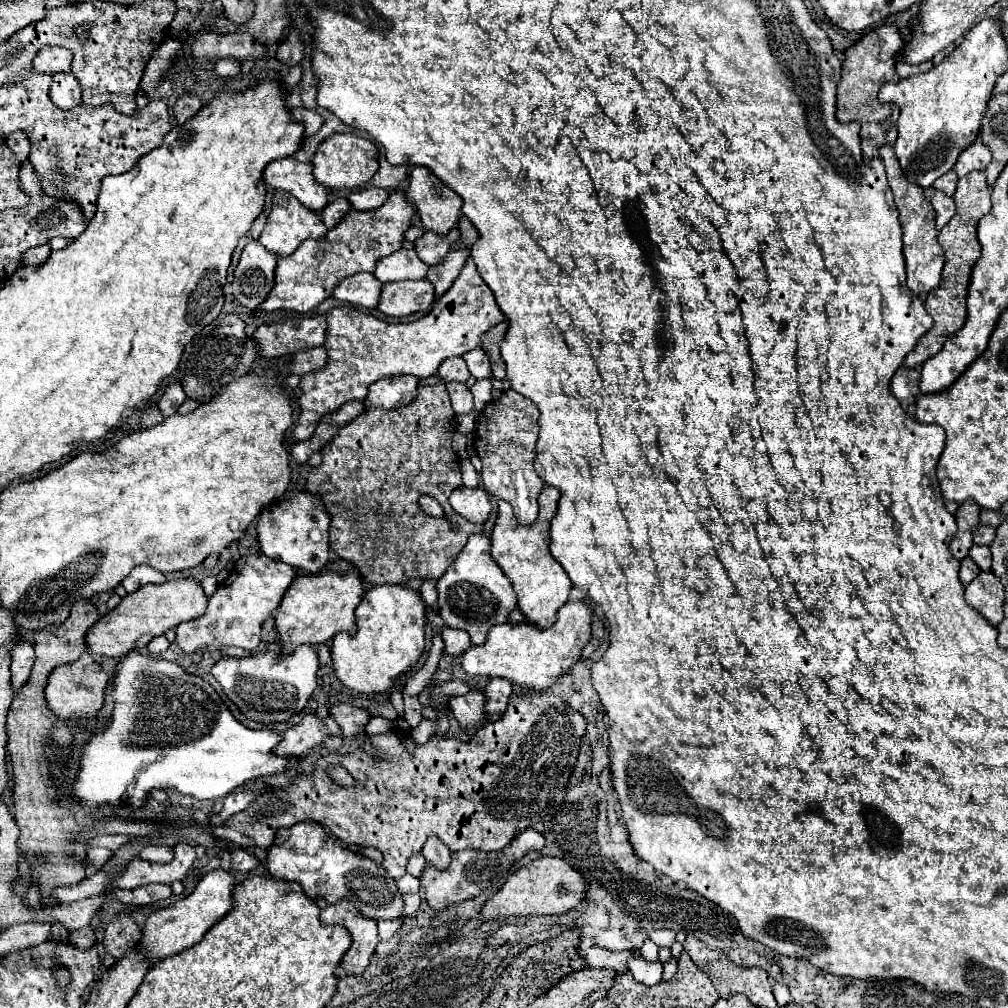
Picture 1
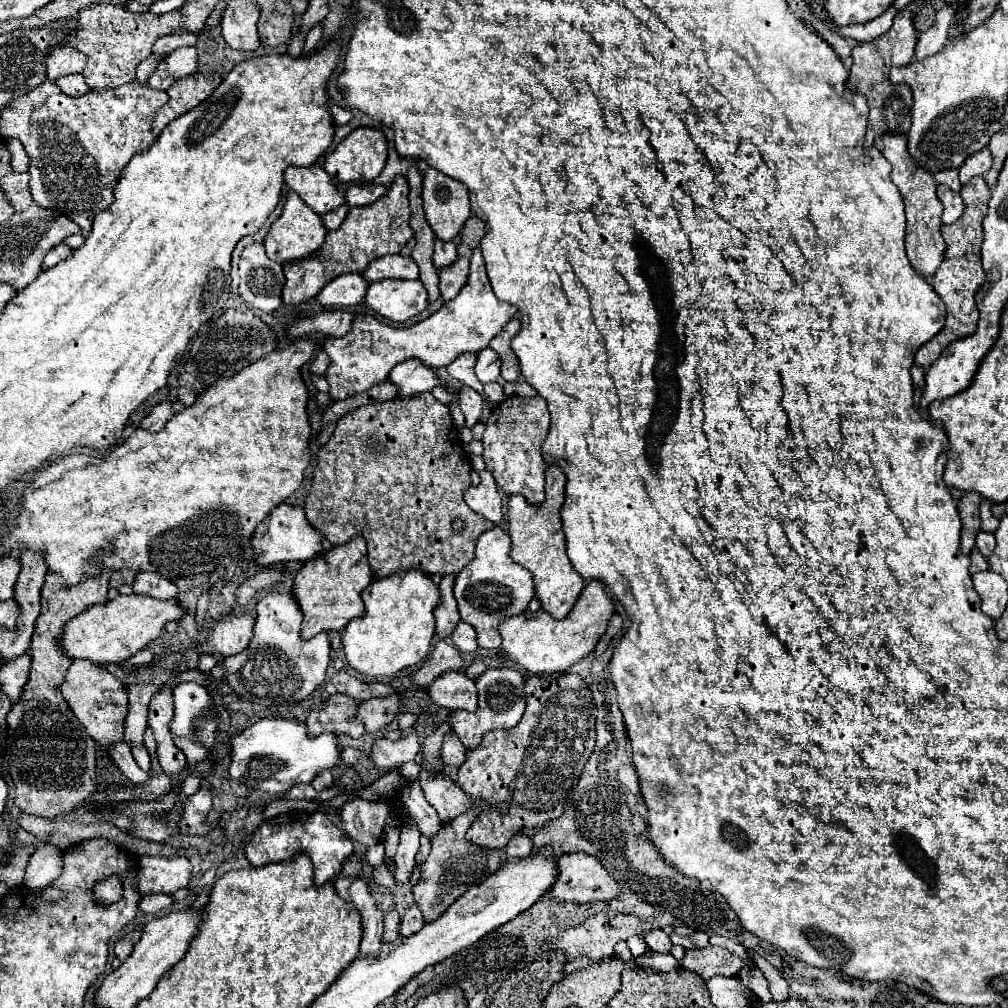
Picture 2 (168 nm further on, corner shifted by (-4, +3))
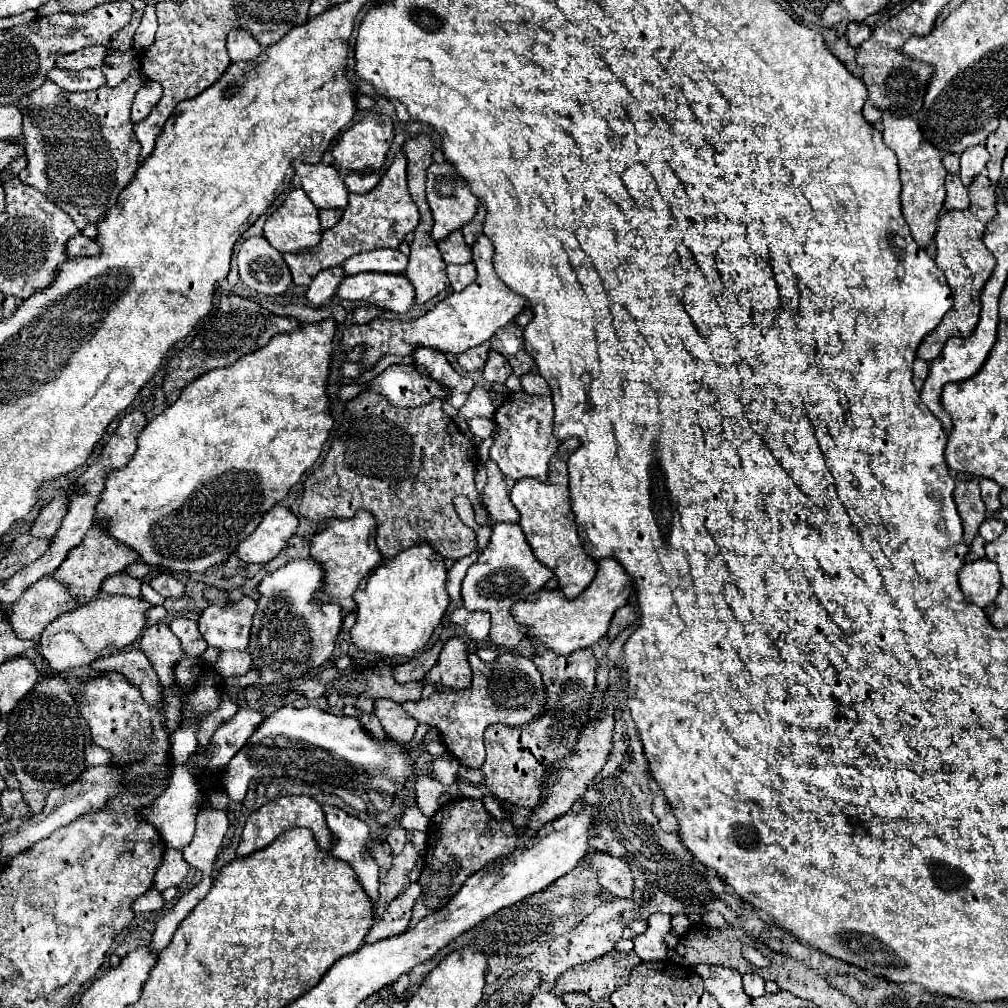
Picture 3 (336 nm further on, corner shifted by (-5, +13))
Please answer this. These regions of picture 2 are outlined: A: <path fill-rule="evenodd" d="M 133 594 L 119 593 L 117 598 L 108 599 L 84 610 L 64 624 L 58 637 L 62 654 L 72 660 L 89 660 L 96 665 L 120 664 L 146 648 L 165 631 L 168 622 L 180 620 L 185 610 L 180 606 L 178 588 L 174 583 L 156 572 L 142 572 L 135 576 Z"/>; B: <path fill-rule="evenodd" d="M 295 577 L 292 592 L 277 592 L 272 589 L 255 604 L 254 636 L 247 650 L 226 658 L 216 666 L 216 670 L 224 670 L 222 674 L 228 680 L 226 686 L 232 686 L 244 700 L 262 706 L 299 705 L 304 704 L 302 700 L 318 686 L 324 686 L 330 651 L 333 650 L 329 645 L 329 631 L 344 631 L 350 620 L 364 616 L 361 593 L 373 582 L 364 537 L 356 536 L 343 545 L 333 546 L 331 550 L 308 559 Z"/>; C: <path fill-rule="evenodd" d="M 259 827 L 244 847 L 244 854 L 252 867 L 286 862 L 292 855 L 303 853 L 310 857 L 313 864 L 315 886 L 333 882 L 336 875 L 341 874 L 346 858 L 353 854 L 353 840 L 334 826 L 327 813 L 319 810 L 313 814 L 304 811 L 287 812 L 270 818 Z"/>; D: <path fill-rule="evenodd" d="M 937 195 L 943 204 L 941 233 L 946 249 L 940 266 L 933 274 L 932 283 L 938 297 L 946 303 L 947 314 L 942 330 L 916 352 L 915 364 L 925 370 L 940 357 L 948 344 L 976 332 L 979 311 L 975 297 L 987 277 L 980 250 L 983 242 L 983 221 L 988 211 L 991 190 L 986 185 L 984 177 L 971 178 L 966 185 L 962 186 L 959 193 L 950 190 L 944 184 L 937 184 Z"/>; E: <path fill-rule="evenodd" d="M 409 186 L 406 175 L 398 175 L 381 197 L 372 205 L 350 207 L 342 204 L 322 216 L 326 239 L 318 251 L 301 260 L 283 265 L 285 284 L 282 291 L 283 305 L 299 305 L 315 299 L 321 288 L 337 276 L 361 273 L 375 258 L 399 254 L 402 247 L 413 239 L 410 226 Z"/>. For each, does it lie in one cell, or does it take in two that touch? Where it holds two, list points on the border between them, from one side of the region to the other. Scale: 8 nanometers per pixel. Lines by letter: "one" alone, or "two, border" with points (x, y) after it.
A: two, border (133, 593), (150, 595), (158, 599), (176, 599)
B: two, border (292, 591), (302, 614), (300, 634), (304, 638), (311, 638), (318, 632), (328, 632)
C: one
D: two, border (959, 193), (964, 202), (963, 211), (954, 221), (943, 224)
E: two, border (351, 207), (339, 226), (327, 231)

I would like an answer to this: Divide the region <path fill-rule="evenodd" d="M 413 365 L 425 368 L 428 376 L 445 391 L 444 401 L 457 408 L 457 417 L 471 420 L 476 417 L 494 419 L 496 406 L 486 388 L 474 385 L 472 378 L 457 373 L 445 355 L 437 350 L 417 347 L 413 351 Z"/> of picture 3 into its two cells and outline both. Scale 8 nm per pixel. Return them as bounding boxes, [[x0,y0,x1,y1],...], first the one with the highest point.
[[412,347,474,408],[456,385,496,421]]

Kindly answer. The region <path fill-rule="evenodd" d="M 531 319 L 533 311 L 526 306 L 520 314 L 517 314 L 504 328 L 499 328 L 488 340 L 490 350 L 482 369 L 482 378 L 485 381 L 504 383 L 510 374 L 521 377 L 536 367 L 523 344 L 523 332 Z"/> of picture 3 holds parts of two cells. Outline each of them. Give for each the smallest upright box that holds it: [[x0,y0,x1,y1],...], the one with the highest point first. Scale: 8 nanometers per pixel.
[[488,306,536,377],[482,349,512,383]]

